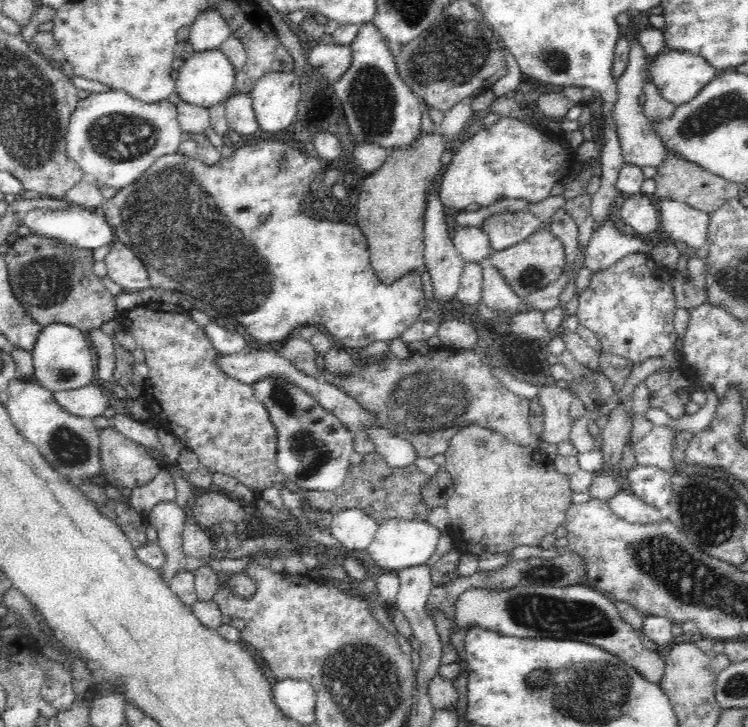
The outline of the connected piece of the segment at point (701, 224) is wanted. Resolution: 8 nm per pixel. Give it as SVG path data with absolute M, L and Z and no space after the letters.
M654 196L662 230L670 234L671 241L679 241L688 251L696 254L706 248L706 232L710 215L688 206L685 202Z

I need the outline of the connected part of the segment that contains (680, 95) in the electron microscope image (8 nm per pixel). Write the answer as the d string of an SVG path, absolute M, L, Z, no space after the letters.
M678 50L656 55L648 66L650 82L676 107L696 97L717 72L702 56Z

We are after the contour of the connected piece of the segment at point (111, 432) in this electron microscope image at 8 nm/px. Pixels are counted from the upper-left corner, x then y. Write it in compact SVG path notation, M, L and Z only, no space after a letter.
M114 427L103 428L99 434L99 455L103 482L123 488L148 484L160 470L158 460Z

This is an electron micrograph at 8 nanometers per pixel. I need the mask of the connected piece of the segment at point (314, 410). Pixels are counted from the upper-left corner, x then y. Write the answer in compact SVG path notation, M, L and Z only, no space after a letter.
M269 376L261 378L253 384L255 397L264 404L270 420L274 423L277 434L277 450L275 460L285 480L294 482L300 490L330 491L336 490L354 461L354 434L349 427L341 422L337 415L332 414L325 407L298 385L286 381L284 377Z

